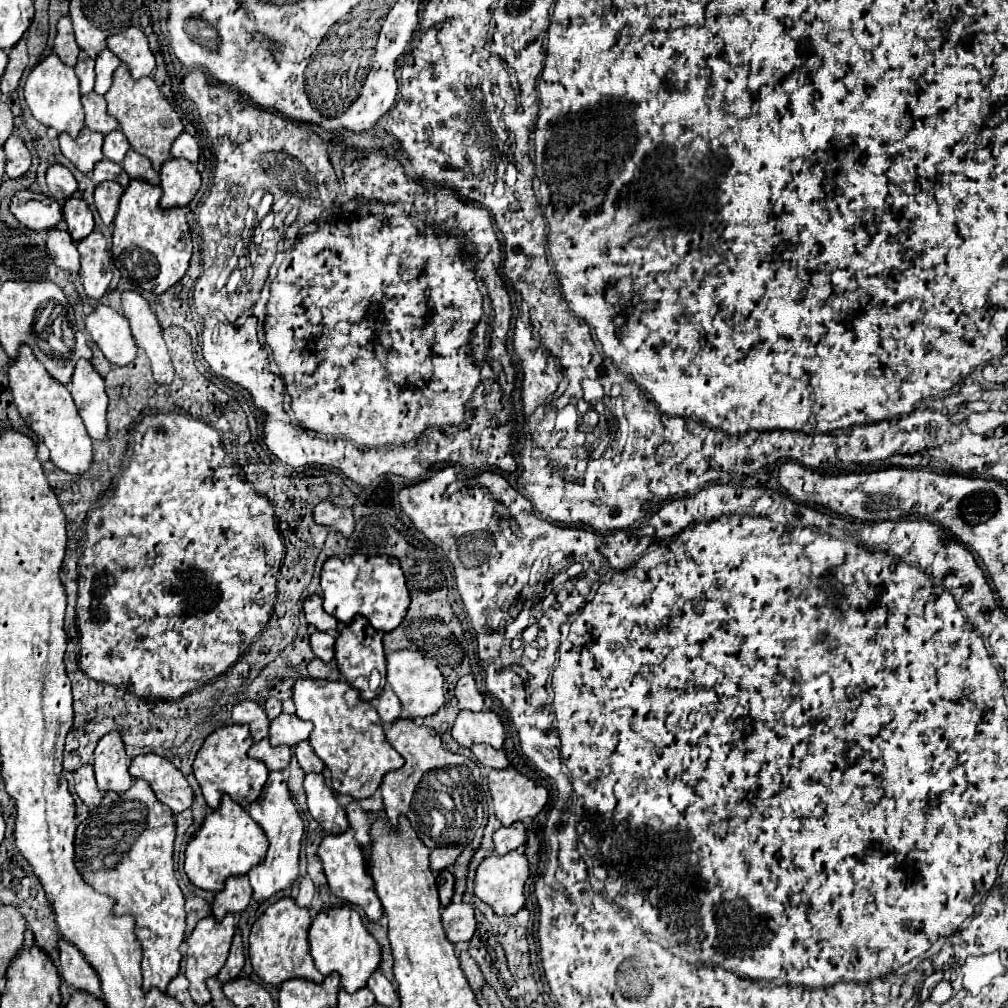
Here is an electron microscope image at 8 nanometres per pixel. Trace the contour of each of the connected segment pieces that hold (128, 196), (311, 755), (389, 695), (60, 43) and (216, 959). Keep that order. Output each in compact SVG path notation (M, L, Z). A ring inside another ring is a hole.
M131 148L123 160L123 168L131 178L137 180L131 180L131 184L125 188L119 212L113 222L115 224L113 262L123 276L123 282L131 284L141 292L163 294L167 288L177 284L189 268L193 246L185 210L183 208L165 210L159 206L161 186L153 186L159 184L159 172L153 170L151 160L147 160L143 154Z
M305 740L305 742L301 742L301 744L297 746L295 756L297 756L299 766L303 768L303 772L305 772L305 774L309 774L309 772L323 772L323 770L325 770L323 762L315 756L315 752L311 750L311 744L309 744L307 740Z
M385 686L383 694L379 696L377 712L379 712L379 716L381 716L381 720L383 720L385 724L393 724L395 720L401 718L401 712L403 712L401 702L399 702L399 698L395 696L395 692L393 692L389 686Z
M63 16L57 24L57 36L55 36L55 42L53 42L53 50L61 58L63 64L75 66L77 56L79 56L79 46L75 42L69 16Z
M227 914L223 918L223 922L217 922L213 916L209 916L209 918L203 918L185 940L189 992L191 992L193 1000L199 1006L205 1006L205 1004L211 1002L211 992L207 990L205 982L207 982L207 978L215 978L219 974L219 970L223 968L223 964L227 960L227 954L229 954L229 948L231 948L231 940L233 940L235 928L237 928L237 922L235 922L233 914Z

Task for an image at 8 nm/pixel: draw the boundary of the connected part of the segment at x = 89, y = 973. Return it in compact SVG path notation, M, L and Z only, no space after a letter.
M63 938L59 940L59 954L61 954L61 974L65 982L75 990L83 990L95 998L101 998L99 976L83 958L83 954Z

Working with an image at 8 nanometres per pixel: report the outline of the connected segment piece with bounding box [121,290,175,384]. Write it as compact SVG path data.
M123 292L121 296L123 312L131 324L133 338L137 346L149 356L153 378L157 384L171 384L175 368L169 360L169 352L163 340L163 330L157 322L157 316L151 312L149 302L137 292Z

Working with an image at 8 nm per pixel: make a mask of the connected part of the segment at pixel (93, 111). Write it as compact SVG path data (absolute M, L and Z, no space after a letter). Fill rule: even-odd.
M89 92L81 100L85 106L85 124L89 130L95 132L97 128L119 128L119 122L107 114L105 96Z

